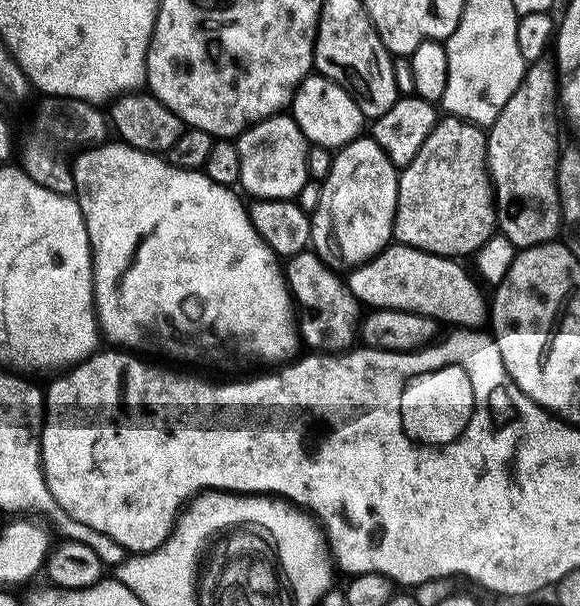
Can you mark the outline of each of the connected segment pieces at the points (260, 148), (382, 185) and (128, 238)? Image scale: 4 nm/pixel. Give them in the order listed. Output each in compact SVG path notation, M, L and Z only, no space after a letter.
M277 114L259 120L240 133L235 146L242 158L239 187L245 188L249 197L291 200L300 193L304 184L309 183L306 158L310 145L291 115Z
M357 138L345 144L332 157L332 165L330 166L330 174L320 184L320 201L316 207L316 211L311 213L310 219L312 222L312 238L310 241L311 247L314 249L317 256L329 265L337 266L336 264L345 264L345 269L351 270L358 264L367 264L369 260L373 260L377 254L383 252L385 248L393 243L392 223L396 217L396 185L398 183L398 169L396 165L390 162L390 158L378 146L378 142L371 138Z
M123 142L92 146L81 152L84 153L70 164L76 187L74 199L84 216L88 245L92 248L92 290L96 293L98 328L116 343L113 345L141 353L161 352L172 360L185 360L188 364L232 364L235 360L240 364L248 364L251 360L265 360L270 366L274 360L284 362L297 355L296 347L301 347L302 341L294 321L294 302L282 273L281 261L254 230L245 205L240 205L231 187L215 184L203 171L187 172L175 168L163 155L143 152Z

